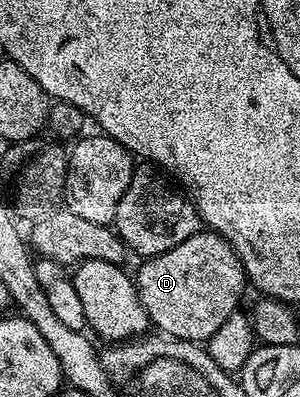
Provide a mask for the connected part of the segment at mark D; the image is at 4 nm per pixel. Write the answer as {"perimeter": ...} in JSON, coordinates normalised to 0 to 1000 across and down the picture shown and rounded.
{"perimeter":[[[683,574],[643,589],[567,632],[517,642],[510,650],[483,650],[473,670],[450,688],[463,756],[490,786],[500,814],[527,821],[540,844],[590,851],[603,861],[693,864],[717,834],[757,806],[757,796],[793,788],[803,761],[803,738],[823,730],[817,678],[777,620],[737,589],[713,589],[707,579]]]}

